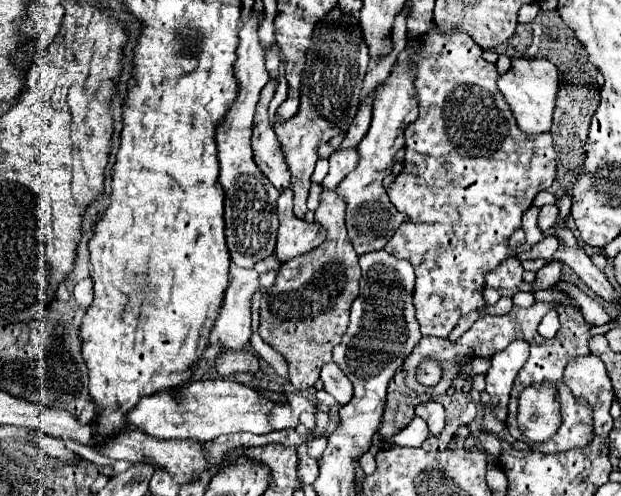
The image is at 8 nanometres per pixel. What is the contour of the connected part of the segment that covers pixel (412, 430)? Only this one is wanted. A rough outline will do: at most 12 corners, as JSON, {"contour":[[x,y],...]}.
{"contour":[[414,417],[392,439],[376,433],[376,449],[420,447],[428,439],[426,421]]}

